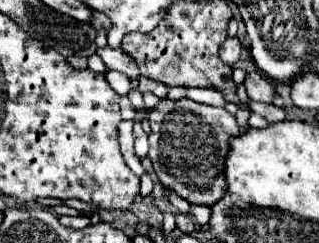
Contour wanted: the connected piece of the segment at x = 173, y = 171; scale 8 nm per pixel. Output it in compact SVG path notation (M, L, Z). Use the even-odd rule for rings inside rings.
M161 98L149 112L149 124L153 130L149 136L149 158L161 184L175 190L187 202L215 204L225 190L223 164L229 150L227 140L239 132L237 118L225 108L203 106L189 98Z

